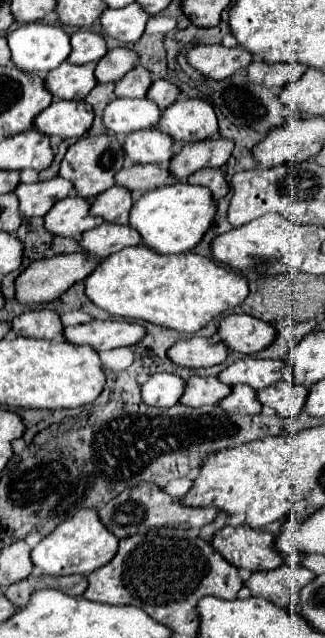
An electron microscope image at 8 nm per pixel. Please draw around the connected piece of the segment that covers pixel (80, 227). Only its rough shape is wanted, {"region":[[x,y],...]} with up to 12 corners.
{"region":[[59,200],[45,214],[45,230],[55,236],[83,234],[101,224],[89,202]]}

